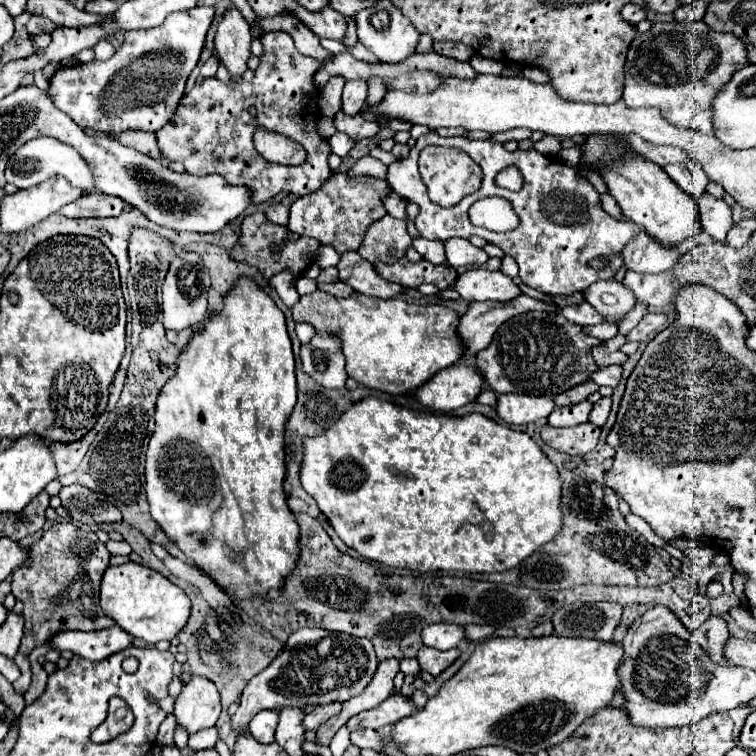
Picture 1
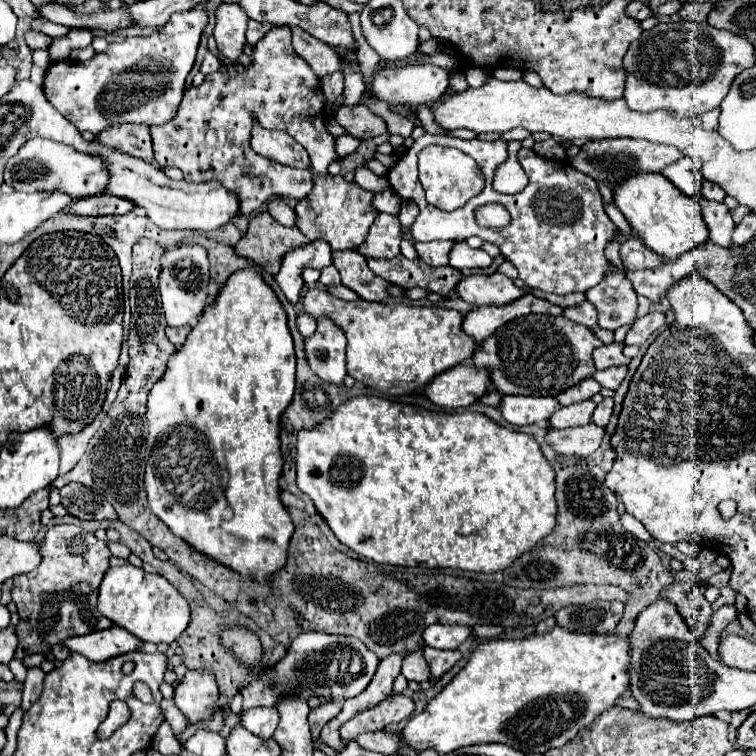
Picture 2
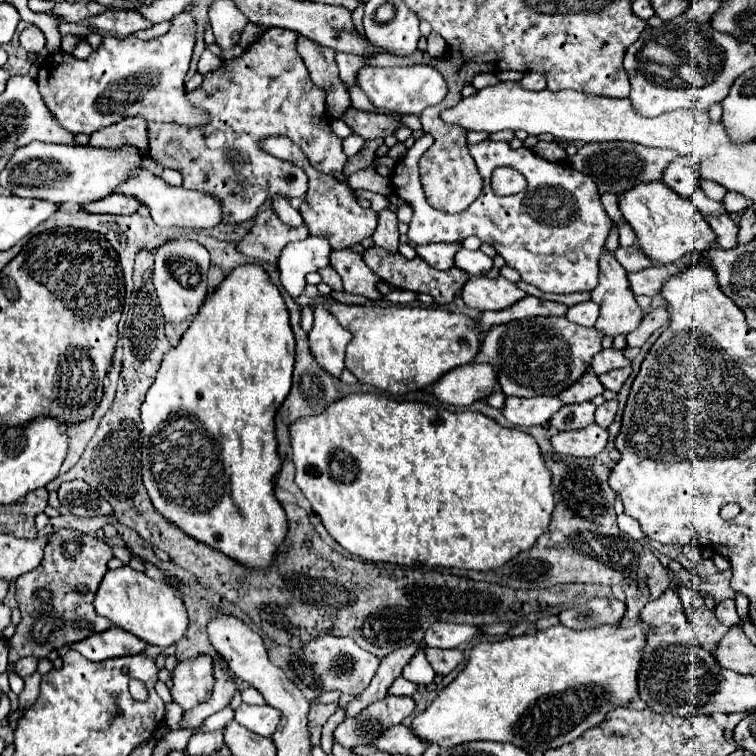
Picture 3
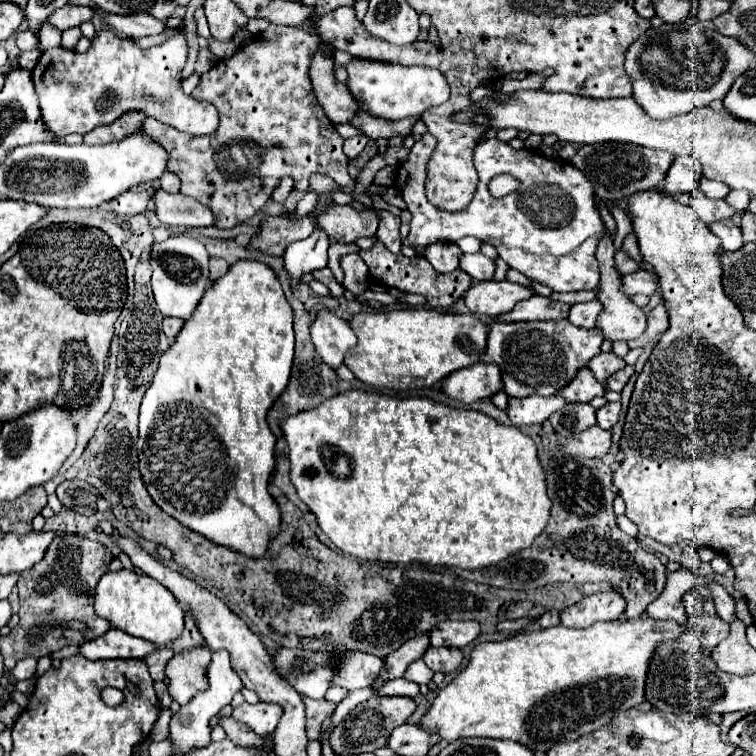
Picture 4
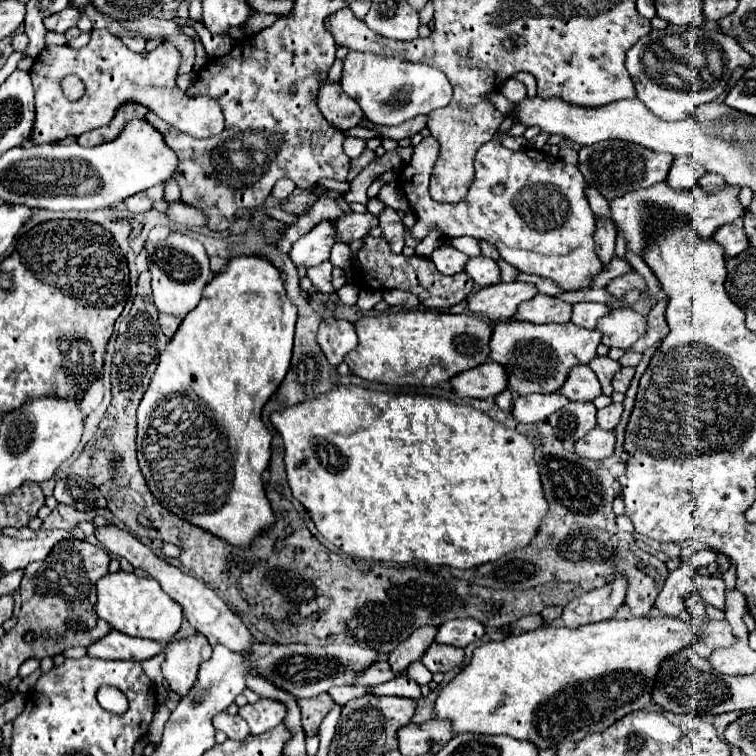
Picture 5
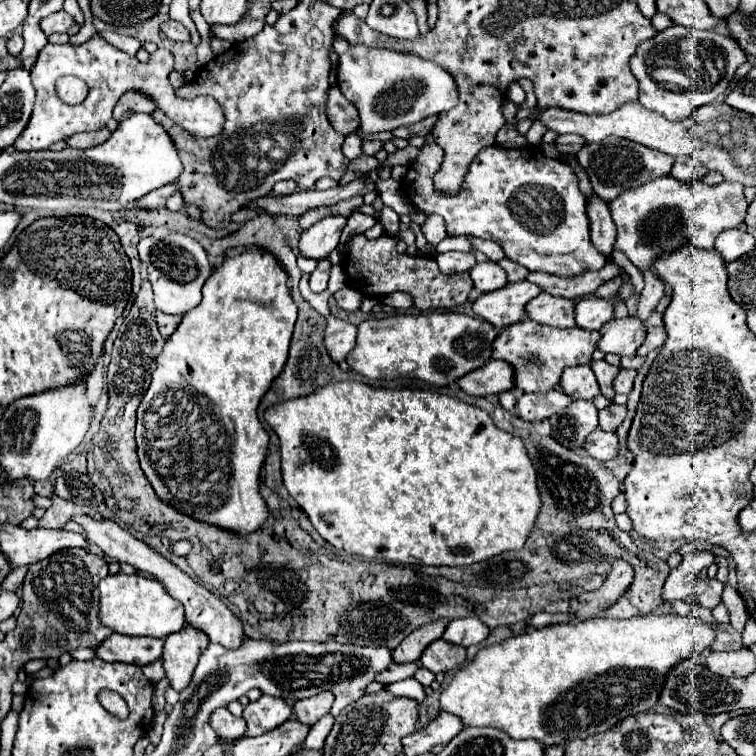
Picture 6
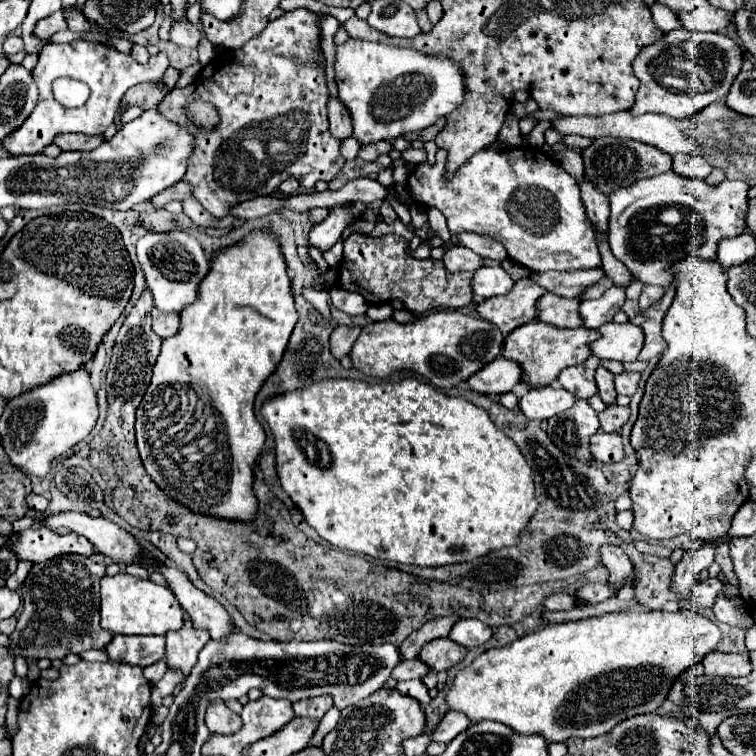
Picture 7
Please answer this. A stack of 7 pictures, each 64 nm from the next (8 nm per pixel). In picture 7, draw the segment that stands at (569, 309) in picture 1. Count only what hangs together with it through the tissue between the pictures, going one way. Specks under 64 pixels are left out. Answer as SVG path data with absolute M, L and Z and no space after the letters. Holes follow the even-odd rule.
M612 286L604 292L602 298L582 302L580 304L580 316L584 320L586 328L600 328L602 324L608 324L612 316L622 308L624 294L622 286Z

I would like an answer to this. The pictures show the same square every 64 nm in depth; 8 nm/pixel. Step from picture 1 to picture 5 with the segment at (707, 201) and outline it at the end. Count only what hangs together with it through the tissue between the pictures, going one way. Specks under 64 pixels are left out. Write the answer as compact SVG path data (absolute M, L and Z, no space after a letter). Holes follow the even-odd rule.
M734 224L718 228L716 234L714 234L714 240L724 248L724 252L726 252L728 258L738 256L740 252L744 252L750 246L748 238L744 236L744 230L738 228L738 226L734 226Z

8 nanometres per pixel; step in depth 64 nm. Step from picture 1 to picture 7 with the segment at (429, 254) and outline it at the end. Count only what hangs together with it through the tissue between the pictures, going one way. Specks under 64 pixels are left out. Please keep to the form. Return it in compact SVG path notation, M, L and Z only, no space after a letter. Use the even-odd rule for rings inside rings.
M456 246L456 248L446 250L442 260L444 260L444 266L450 272L464 272L464 270L476 272L476 268L484 266L484 260L478 254L474 254L472 250L464 248L464 246Z

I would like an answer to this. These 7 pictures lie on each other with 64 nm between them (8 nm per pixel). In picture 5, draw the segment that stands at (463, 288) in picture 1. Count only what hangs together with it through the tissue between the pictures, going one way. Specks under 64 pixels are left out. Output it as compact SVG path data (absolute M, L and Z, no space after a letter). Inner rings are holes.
M500 282L494 286L482 288L472 298L468 298L468 308L470 312L484 316L496 324L502 320L512 320L520 302L530 300L536 294L538 294L538 288L534 288L534 284Z

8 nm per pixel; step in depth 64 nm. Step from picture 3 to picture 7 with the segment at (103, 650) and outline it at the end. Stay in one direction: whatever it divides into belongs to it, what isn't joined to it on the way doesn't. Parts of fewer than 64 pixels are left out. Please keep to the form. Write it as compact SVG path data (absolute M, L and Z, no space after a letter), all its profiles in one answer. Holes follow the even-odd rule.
M114 636L108 644L108 656L114 662L150 666L164 660L164 636Z

